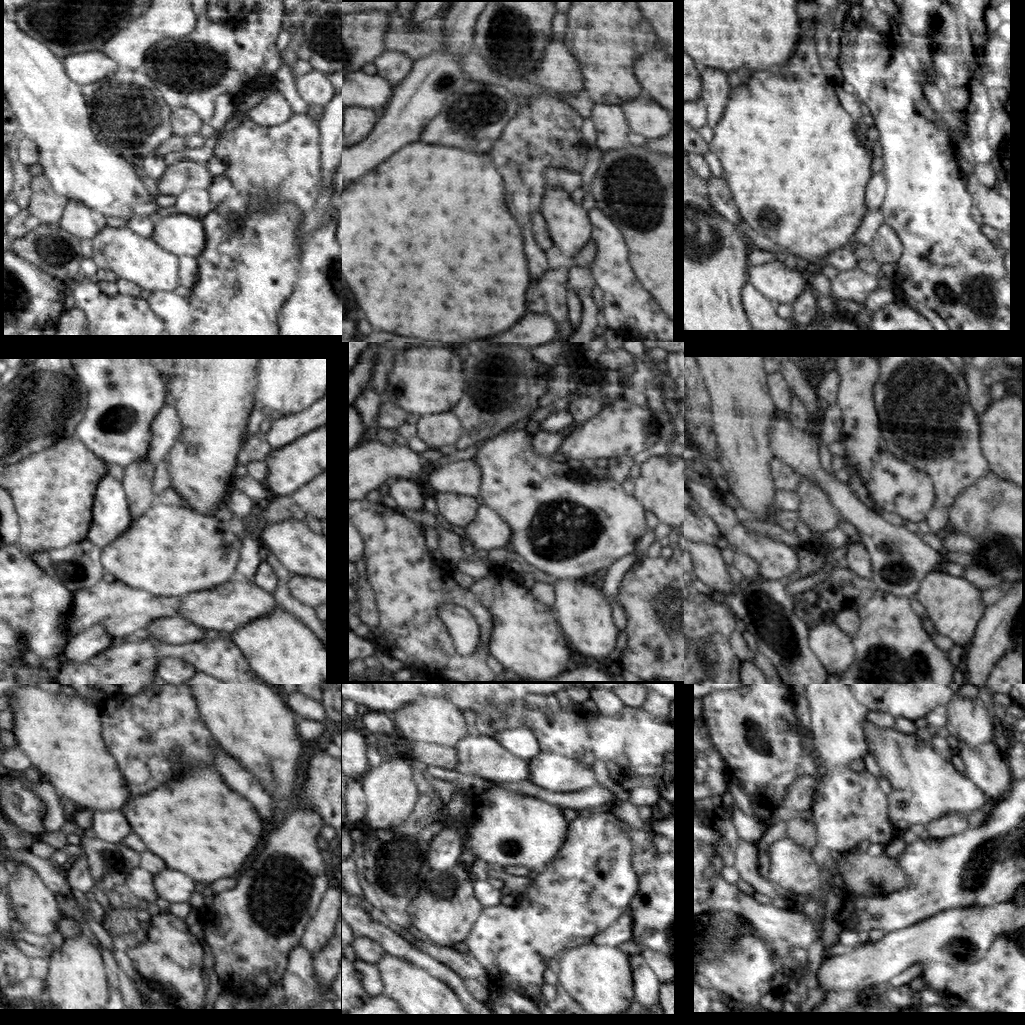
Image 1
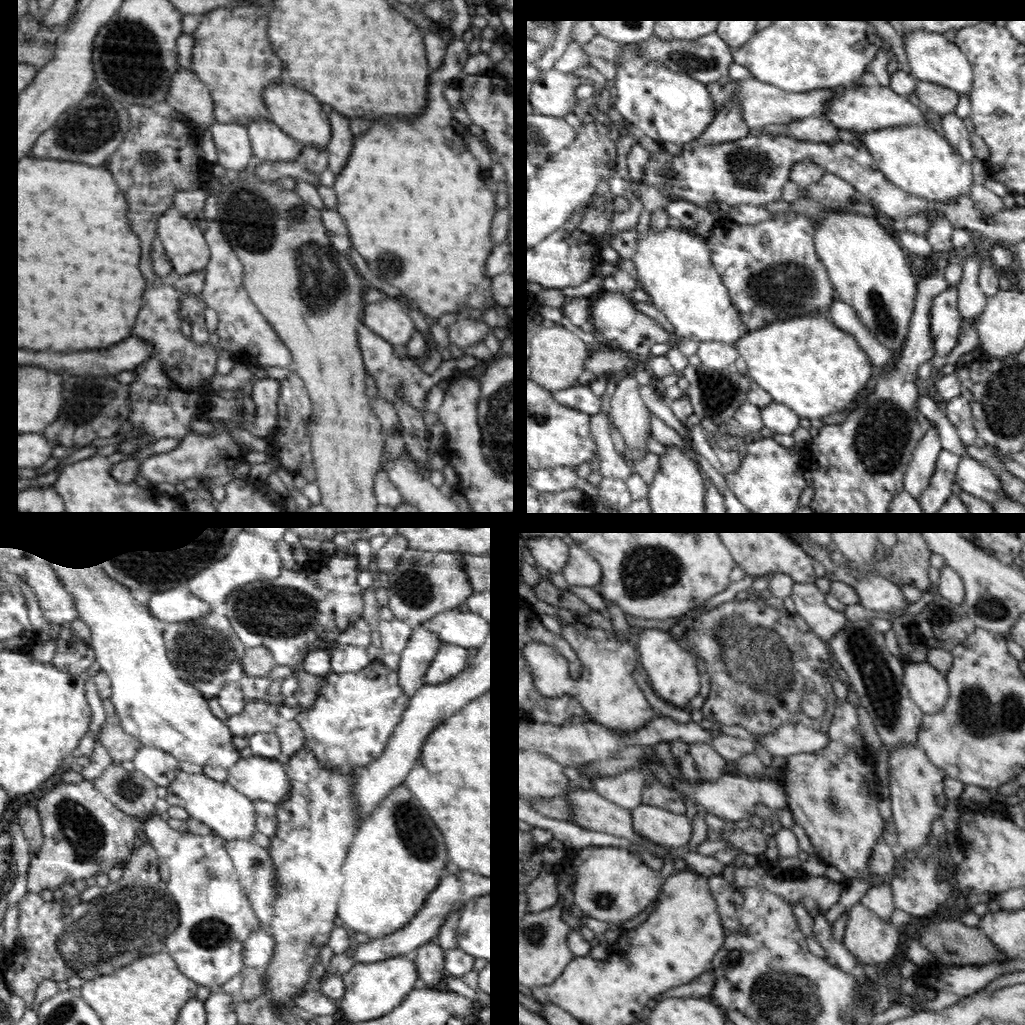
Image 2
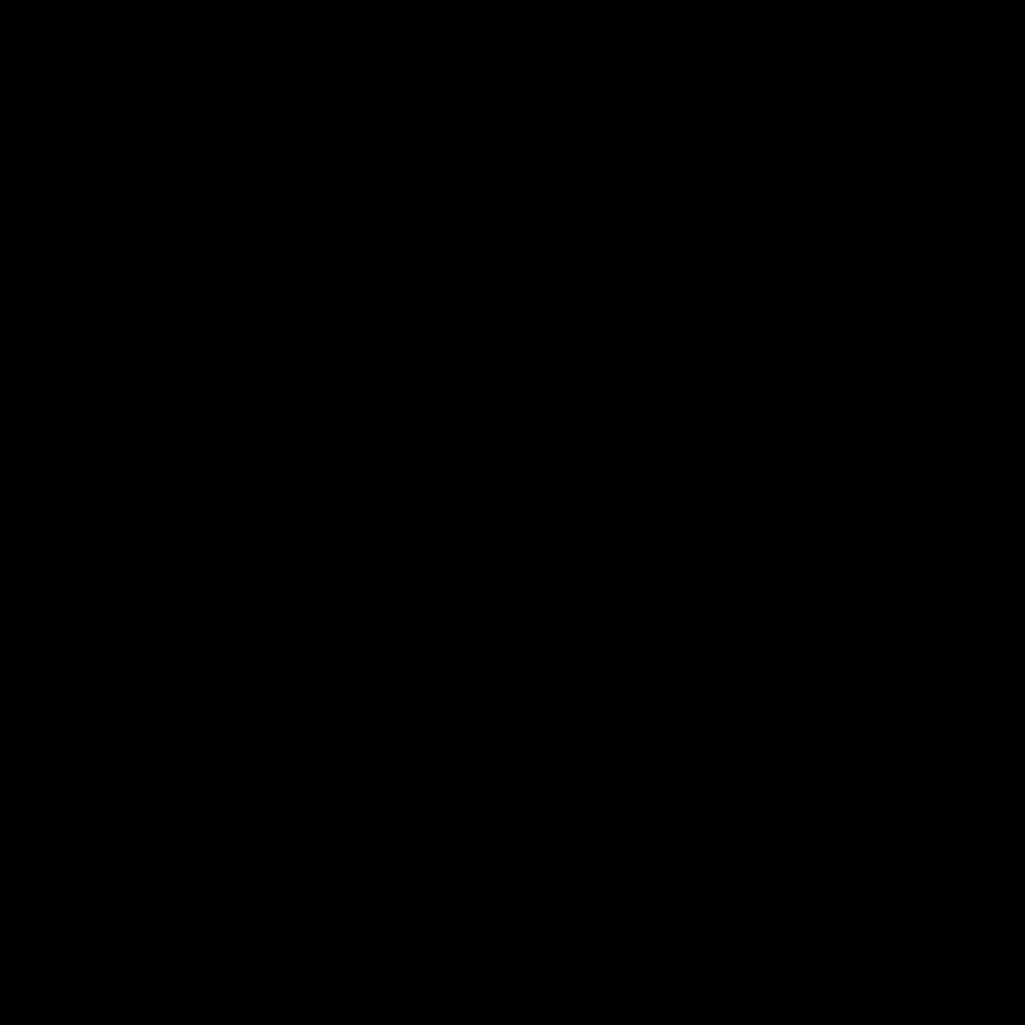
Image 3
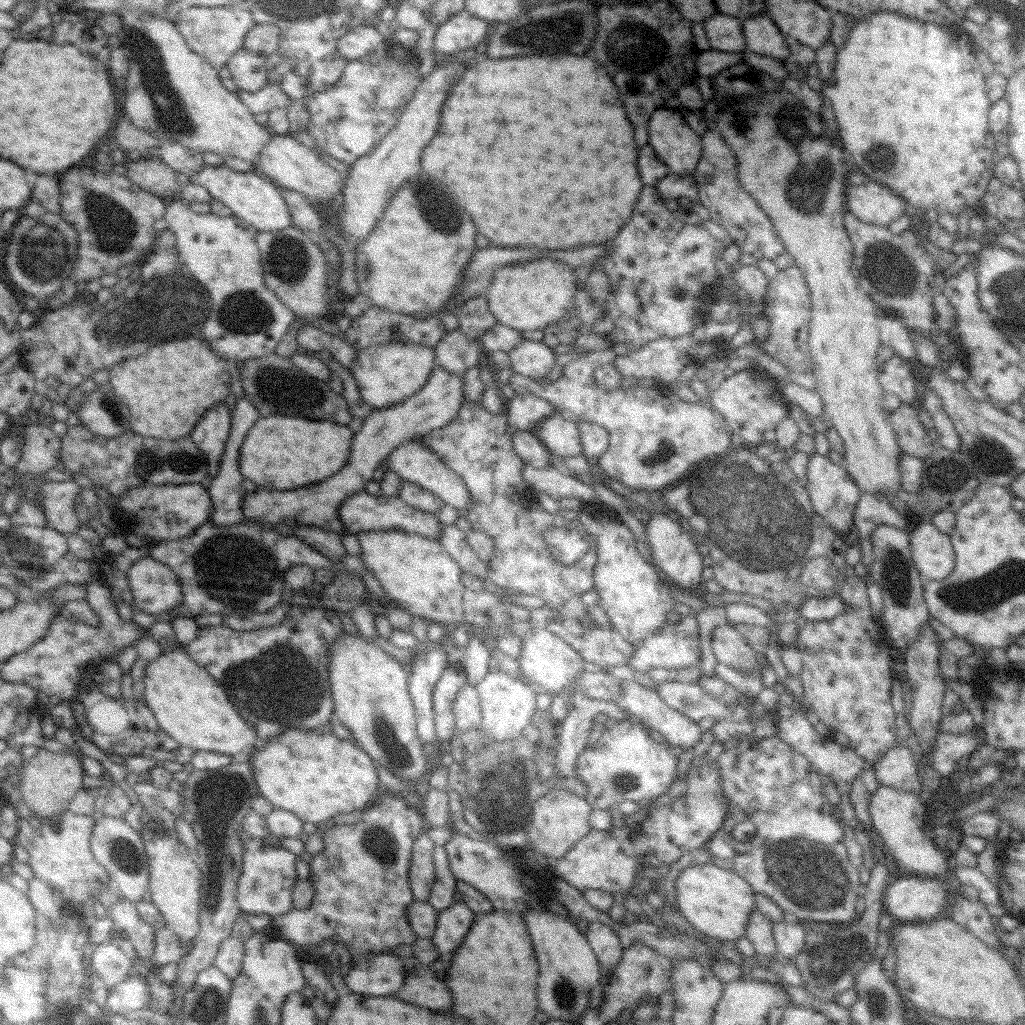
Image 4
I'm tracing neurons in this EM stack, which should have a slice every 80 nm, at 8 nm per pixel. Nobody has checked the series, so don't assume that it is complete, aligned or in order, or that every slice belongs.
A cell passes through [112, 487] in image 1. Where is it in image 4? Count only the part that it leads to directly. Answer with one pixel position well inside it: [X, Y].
[212, 436]

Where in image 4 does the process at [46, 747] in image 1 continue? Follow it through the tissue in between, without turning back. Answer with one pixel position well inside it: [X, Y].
[187, 702]

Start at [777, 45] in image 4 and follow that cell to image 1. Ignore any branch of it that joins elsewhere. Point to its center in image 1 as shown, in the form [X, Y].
[645, 116]

